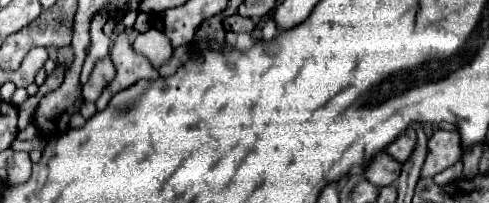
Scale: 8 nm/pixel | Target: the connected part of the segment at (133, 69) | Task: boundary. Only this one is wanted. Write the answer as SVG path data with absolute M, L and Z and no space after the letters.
M126 33L118 35L110 57L116 67L116 77L114 77L114 81L110 81L110 85L106 85L106 89L98 97L98 101L96 101L98 111L102 111L106 107L106 103L110 101L110 97L114 93L134 85L138 79L156 79L158 77L158 69L154 69L154 65L150 65L150 61L146 57L142 57L140 53L134 51Z

